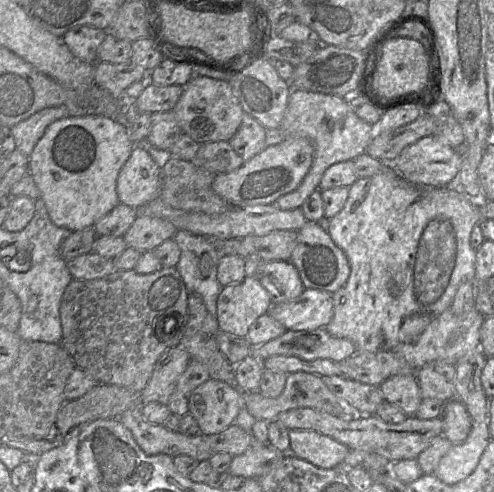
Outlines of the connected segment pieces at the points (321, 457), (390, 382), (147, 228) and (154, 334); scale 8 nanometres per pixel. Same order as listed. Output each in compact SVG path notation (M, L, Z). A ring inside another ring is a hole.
M290 430L289 439L291 454L323 469L342 466L350 451L346 445L316 431Z
M414 375L390 377L379 388L385 401L399 407L407 416L415 416L423 399Z
M138 215L123 237L127 247L144 253L154 251L165 240L173 238L177 230L165 219Z
M176 266L162 267L149 274L139 274L134 269L115 270L100 279L72 279L62 296L60 319L60 344L76 366L89 373L96 384L116 385L141 393L159 357L165 350L177 346L181 341L188 321L188 291ZM168 315L177 318L178 331L172 337L162 338L167 334L163 331L163 318Z

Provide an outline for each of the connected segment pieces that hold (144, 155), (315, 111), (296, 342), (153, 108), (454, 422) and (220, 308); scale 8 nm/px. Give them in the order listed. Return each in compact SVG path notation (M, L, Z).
M135 145L117 178L119 202L132 208L160 198L161 168L140 145Z
M303 90L291 91L283 120L277 130L281 130L283 137L305 137L314 148L312 165L300 185L273 203L281 210L300 208L312 192L319 189L327 168L363 154L376 132L374 126L356 115L347 99Z
M326 328L287 330L281 336L252 349L252 355L260 361L272 356L291 356L306 361L328 359L338 363L356 352L350 340L334 337Z
M146 83L146 87L135 100L135 104L141 113L156 113L172 111L183 91L183 86L156 86Z
M457 398L444 403L440 418L443 422L442 435L453 445L459 445L467 439L471 431L471 417Z
M248 275L238 283L223 286L217 298L217 313L219 329L236 336L246 337L250 326L261 315L268 313L272 300L257 275Z

